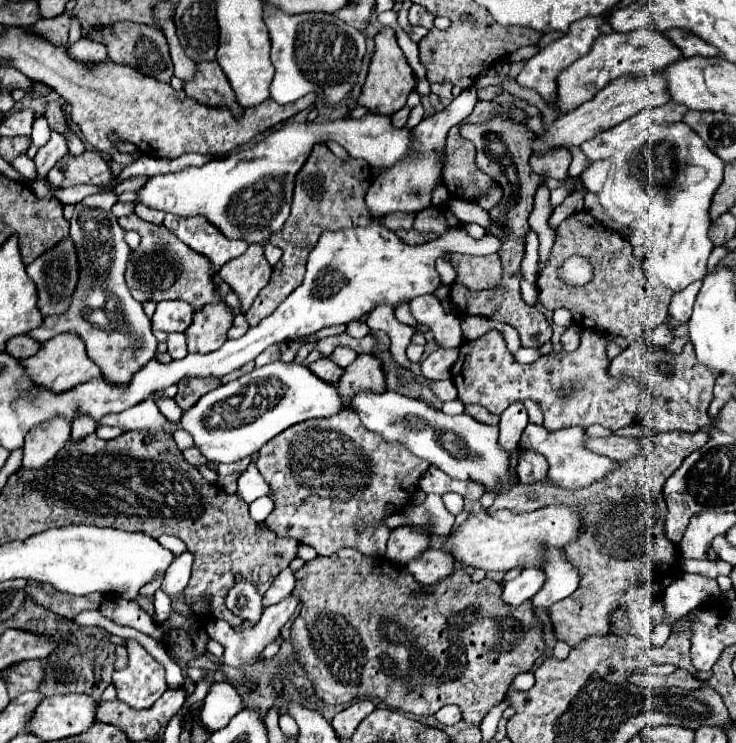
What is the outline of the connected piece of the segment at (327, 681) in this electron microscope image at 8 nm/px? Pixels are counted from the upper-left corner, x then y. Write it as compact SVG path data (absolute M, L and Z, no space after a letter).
M342 548L338 550L336 554L332 556L316 556L314 560L306 562L298 572L296 572L296 590L294 594L302 598L302 610L298 614L298 618L294 620L292 624L292 644L294 644L294 652L296 652L296 660L298 664L304 668L308 680L312 682L314 686L314 694L328 702L328 704L346 704L348 700L356 700L356 698L362 698L362 696L370 696L370 698L378 698L382 702L386 702L388 706L396 708L396 710L404 710L404 712L412 712L412 714L420 714L420 716L428 716L428 714L434 714L438 712L442 706L446 704L456 704L460 710L462 710L462 716L464 716L464 722L472 724L472 726L480 726L484 716L504 700L506 696L506 690L508 690L508 684L514 680L516 674L520 672L528 672L532 668L532 664L536 662L536 658L542 656L544 652L544 644L542 644L542 622L540 618L536 616L534 612L534 606L532 602L524 602L522 606L514 608L510 604L504 604L504 600L500 600L500 584L490 580L490 578L484 578L480 582L472 582L470 574L464 570L464 568L458 568L452 576L440 580L438 584L432 584L430 586L430 598L414 598L412 596L412 590L420 588L420 584L414 580L414 576L406 570L406 568L400 568L396 564L392 564L390 560L386 558L368 558L364 554L360 554L358 550L354 548Z

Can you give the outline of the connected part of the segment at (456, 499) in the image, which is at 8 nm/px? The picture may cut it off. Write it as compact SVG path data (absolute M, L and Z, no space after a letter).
M448 492L448 494L444 494L442 500L444 506L446 506L452 514L460 514L460 512L464 510L464 498L462 498L460 494L456 494L456 492Z

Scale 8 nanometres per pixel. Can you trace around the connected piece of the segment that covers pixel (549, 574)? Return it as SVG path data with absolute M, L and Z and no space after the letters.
M548 550L544 572L546 572L546 584L532 598L534 606L538 608L550 608L552 604L564 600L578 588L580 582L578 570L564 558L560 550L558 552Z

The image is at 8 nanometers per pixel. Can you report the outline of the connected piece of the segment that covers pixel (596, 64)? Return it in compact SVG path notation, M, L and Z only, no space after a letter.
M644 28L644 30L634 30L634 32L612 32L612 34L602 34L596 38L592 50L578 58L574 64L570 64L560 78L556 80L558 84L558 106L560 112L570 112L584 104L586 100L594 98L608 82L626 76L626 74L654 74L658 70L664 70L668 64L676 62L682 56L682 52L672 44L668 36L658 32L656 28Z

